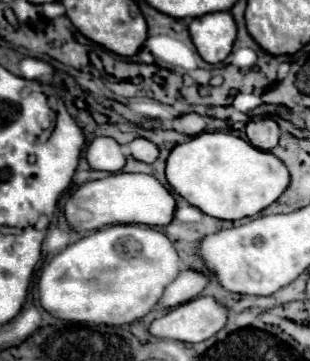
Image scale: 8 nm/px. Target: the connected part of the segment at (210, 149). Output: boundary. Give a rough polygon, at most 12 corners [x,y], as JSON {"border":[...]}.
{"border":[[234,134],[178,144],[166,180],[204,214],[256,216],[288,188],[274,154]]}

